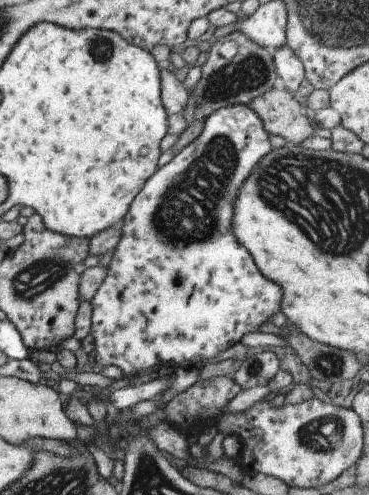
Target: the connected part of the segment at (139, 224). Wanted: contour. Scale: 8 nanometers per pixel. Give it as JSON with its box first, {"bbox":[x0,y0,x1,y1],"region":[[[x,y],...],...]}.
{"bbox":[89,103,281,378],"region":[[[246,103],[218,108],[216,111],[206,114],[202,133],[184,149],[175,153],[172,159],[163,167],[156,168],[155,172],[144,182],[142,189],[136,193],[123,217],[121,236],[109,261],[108,273],[89,301],[91,303],[90,332],[94,339],[94,347],[96,347],[93,352],[95,366],[116,365],[126,374],[123,378],[135,376],[148,369],[151,365],[156,365],[156,363],[197,366],[204,363],[202,362],[203,359],[212,359],[212,357],[218,355],[219,351],[235,343],[240,343],[240,338],[244,333],[256,332],[258,325],[262,325],[264,321],[268,321],[267,319],[272,313],[279,311],[279,303],[281,302],[280,288],[275,283],[264,279],[264,276],[254,265],[252,256],[230,233],[232,199],[234,199],[236,192],[239,191],[243,181],[247,179],[249,173],[254,169],[258,160],[271,150],[268,136],[262,120]]]}

